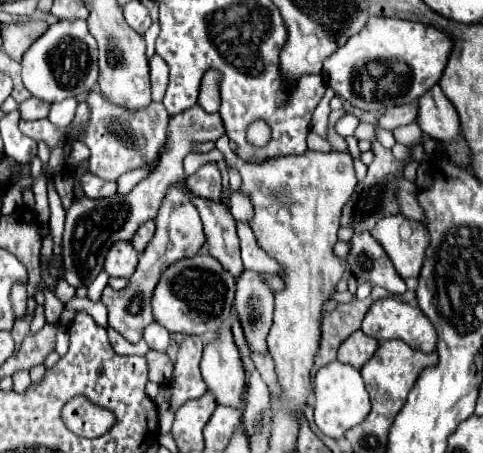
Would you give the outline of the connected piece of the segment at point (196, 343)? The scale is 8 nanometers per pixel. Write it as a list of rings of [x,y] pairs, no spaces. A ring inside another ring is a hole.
[[[186,337],[178,351],[178,361],[174,365],[174,377],[170,381],[172,403],[170,409],[178,411],[186,401],[198,399],[206,393],[206,383],[200,375],[200,359],[202,359],[202,339],[200,337]]]

